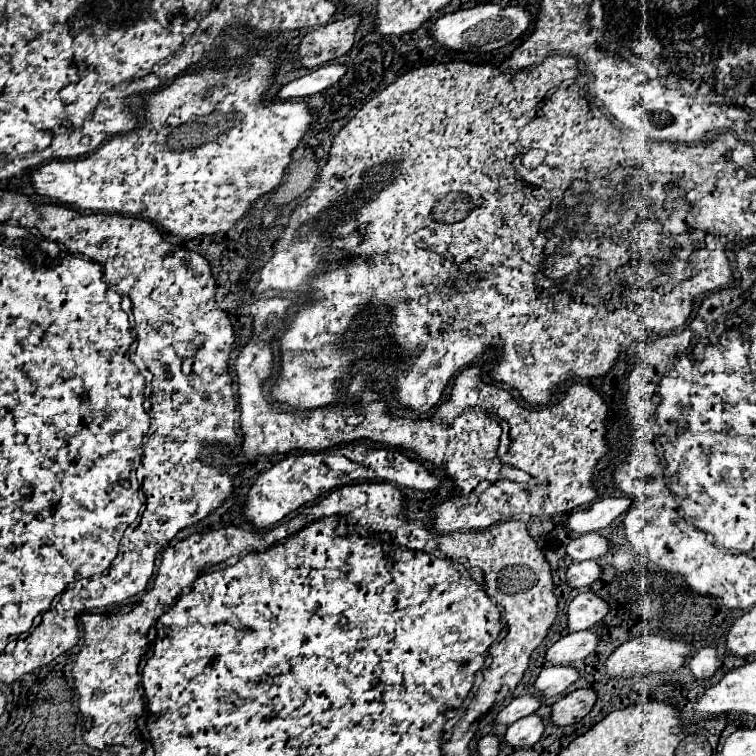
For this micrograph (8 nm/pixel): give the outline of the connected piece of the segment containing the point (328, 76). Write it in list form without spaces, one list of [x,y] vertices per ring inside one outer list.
[[[327,64],[321,66],[301,78],[295,78],[287,84],[283,84],[277,92],[277,98],[281,100],[289,100],[289,98],[305,98],[305,96],[313,96],[317,92],[323,92],[325,88],[329,88],[331,84],[335,84],[337,80],[341,80],[345,76],[347,68],[341,64]]]

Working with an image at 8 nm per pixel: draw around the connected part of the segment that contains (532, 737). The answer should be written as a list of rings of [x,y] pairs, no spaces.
[[[531,714],[527,718],[521,718],[517,722],[513,722],[507,728],[505,734],[505,742],[511,748],[531,748],[543,734],[543,722],[539,716]]]

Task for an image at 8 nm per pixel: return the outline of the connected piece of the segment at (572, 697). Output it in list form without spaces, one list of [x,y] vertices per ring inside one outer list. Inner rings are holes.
[[[575,690],[557,700],[551,708],[551,722],[557,726],[569,726],[585,718],[595,704],[593,690]]]

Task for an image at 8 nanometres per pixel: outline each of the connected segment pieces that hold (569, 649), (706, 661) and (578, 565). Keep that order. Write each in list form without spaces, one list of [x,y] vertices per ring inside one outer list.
[[[591,630],[571,632],[571,634],[563,636],[561,640],[557,640],[547,650],[545,660],[551,662],[551,664],[571,664],[575,660],[589,656],[595,650],[597,642],[599,642],[599,638]]]
[[[703,648],[703,650],[699,650],[699,652],[691,658],[691,662],[689,662],[689,670],[691,670],[691,674],[693,674],[697,680],[707,680],[707,678],[711,678],[711,676],[715,674],[717,666],[719,666],[719,658],[717,658],[715,648]]]
[[[585,560],[585,562],[573,562],[567,568],[567,586],[571,588],[581,588],[581,586],[589,586],[597,580],[597,576],[601,574],[601,568],[597,566],[595,560]]]

